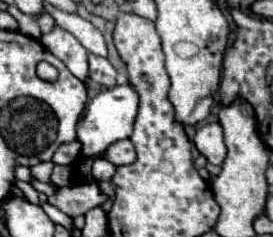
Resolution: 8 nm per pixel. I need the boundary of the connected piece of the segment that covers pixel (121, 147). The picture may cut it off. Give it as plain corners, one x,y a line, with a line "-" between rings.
129,139
123,141
115,141
113,145
109,145
109,149
103,153
105,159
109,159
113,165
129,165
135,161
135,149
133,143

